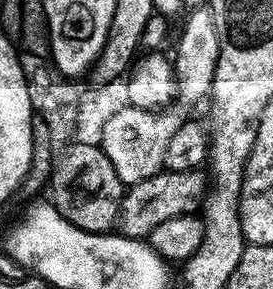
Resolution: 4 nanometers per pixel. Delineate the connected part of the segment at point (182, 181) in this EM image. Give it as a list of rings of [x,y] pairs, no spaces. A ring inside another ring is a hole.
[[[165,170],[154,178],[128,187],[125,201],[121,205],[119,215],[119,230],[127,238],[148,239],[149,233],[159,224],[167,220],[175,220],[175,216],[197,214],[202,209],[207,198],[207,178],[201,170],[191,172],[175,172]],[[206,186],[206,190],[205,190]]]

